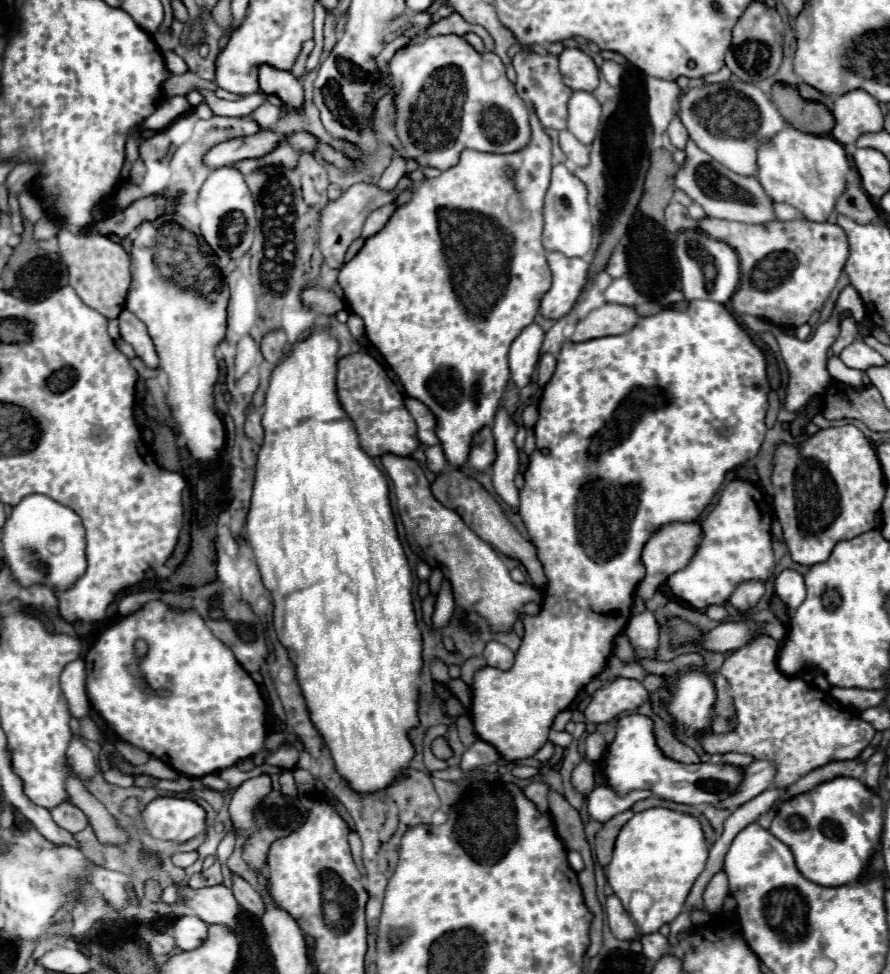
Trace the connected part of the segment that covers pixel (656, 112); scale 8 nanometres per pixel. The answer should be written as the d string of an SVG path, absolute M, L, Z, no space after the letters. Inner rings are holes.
M646 78L648 90L648 114L656 134L664 134L670 120L674 118L674 104L680 94L676 82L660 80L660 78Z

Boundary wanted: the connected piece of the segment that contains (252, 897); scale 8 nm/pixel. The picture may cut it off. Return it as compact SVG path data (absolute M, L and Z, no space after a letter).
M232 874L232 892L234 892L238 904L240 904L246 912L250 912L250 914L254 914L254 916L262 916L262 912L264 912L264 902L262 902L260 894L258 894L244 878L240 878L238 874Z

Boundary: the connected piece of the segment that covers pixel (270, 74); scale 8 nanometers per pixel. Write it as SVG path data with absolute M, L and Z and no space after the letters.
M260 66L258 70L260 90L266 94L276 94L288 108L300 110L304 104L304 92L302 84L284 70L276 70L270 66Z

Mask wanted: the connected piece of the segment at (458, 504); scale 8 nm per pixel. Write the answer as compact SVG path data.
M452 470L448 474L440 474L434 482L432 482L432 492L436 496L438 502L442 502L446 508L454 510L460 514L460 518L468 524L468 528L472 528L472 532L476 532L484 542L492 544L498 552L502 552L504 556L510 556L510 558L516 558L520 560L528 574L530 574L530 580L536 588L544 588L546 586L546 576L544 576L544 570L542 570L542 564L538 562L536 558L536 548L532 542L524 540L518 530L510 524L510 520L504 516L504 512L500 510L498 502L474 480L470 478L468 474L464 474L462 470Z

